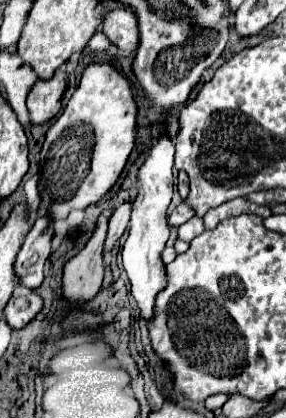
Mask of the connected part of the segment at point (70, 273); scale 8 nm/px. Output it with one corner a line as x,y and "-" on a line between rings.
108,208
98,216
96,228
86,242
86,246
66,262
64,266
64,278
62,288
66,300
92,300
104,278
104,264
102,264
102,252
104,252
104,240
108,232
108,220
112,218
116,208

